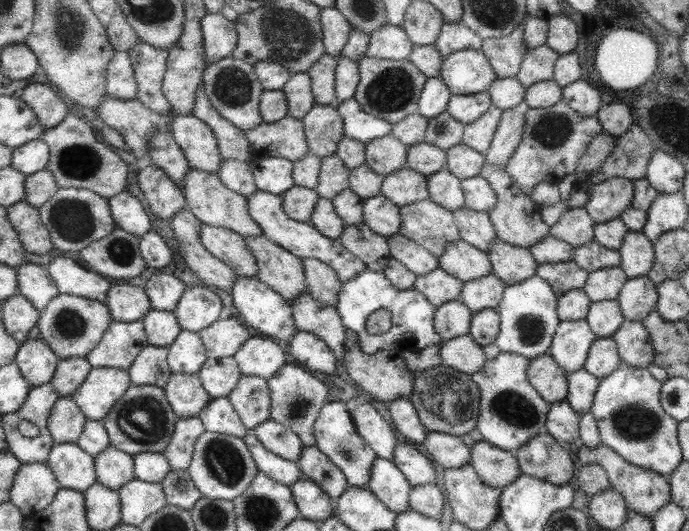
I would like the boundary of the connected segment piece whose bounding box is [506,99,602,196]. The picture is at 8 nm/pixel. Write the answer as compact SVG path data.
M561 99L559 104L549 108L531 108L527 112L526 131L523 142L515 151L512 159L506 166L506 171L514 177L515 182L519 184L523 192L532 196L535 187L542 182L558 183L567 174L573 173L579 157L586 151L589 145L599 134L602 133L602 127L595 116L585 117L574 111L568 104Z

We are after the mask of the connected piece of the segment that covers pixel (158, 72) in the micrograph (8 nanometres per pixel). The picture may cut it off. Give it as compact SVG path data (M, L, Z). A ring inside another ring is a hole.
M140 41L130 51L135 76L138 82L138 99L159 114L171 114L171 103L163 92L164 75L168 67L170 51L155 48L152 44Z

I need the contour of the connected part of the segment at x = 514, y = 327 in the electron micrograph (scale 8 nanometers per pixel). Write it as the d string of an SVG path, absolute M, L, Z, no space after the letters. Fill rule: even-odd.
M536 274L529 280L506 285L498 312L502 318L502 332L495 344L500 351L515 352L531 360L549 354L561 318L558 314L558 293L543 277Z

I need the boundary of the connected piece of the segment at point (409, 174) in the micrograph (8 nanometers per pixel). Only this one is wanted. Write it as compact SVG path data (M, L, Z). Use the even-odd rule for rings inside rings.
M407 166L385 176L382 195L401 208L430 198L428 176Z

